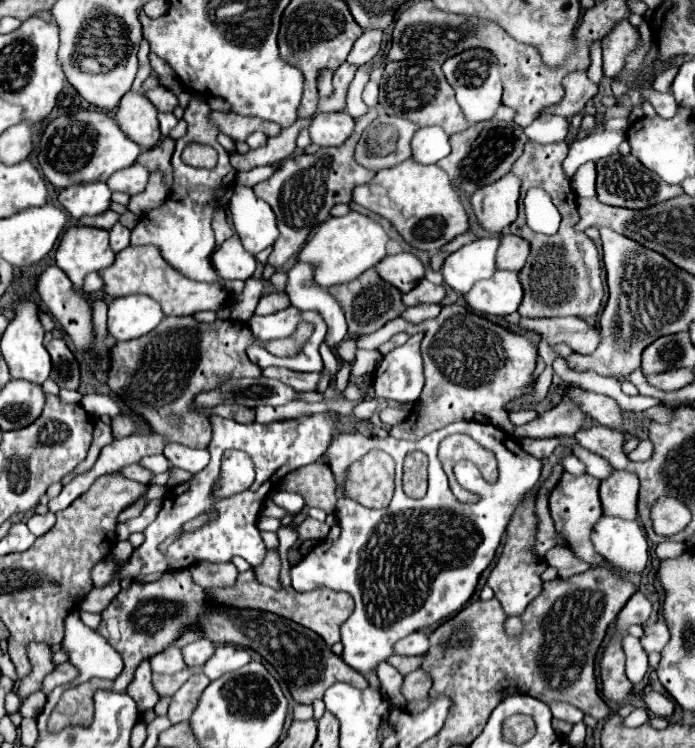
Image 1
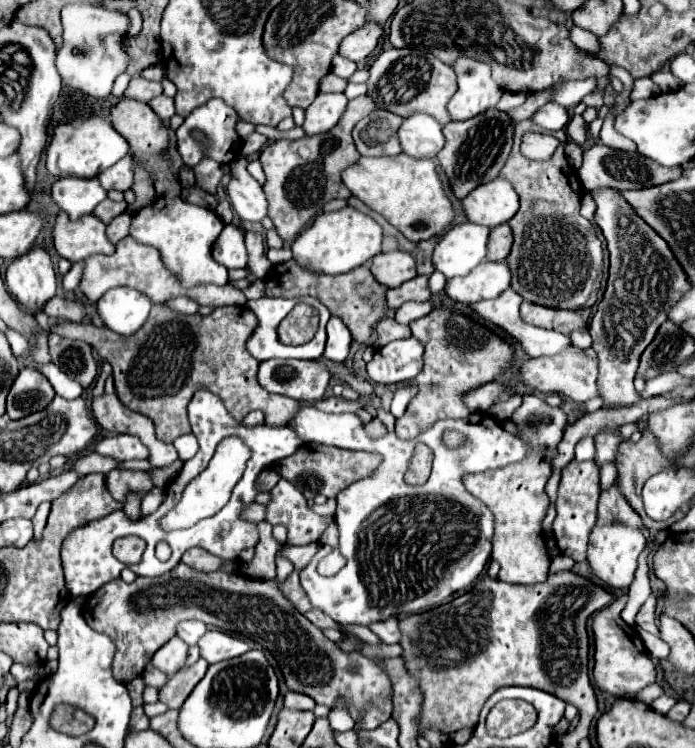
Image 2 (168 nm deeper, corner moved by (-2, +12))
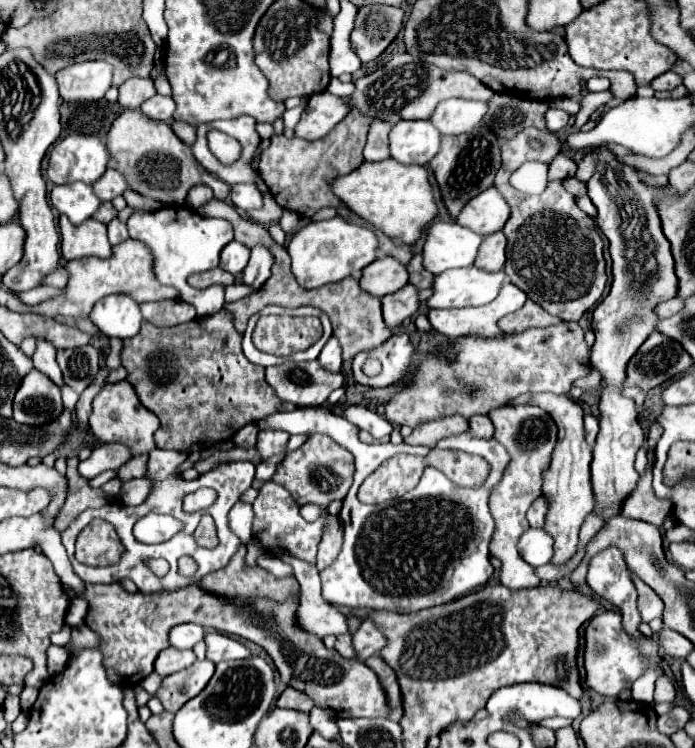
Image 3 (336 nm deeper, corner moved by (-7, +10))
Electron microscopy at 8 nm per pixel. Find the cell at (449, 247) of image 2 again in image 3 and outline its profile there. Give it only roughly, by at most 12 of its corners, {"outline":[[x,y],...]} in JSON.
{"outline":[[433,222],[423,268],[441,274],[475,262],[481,236]]}

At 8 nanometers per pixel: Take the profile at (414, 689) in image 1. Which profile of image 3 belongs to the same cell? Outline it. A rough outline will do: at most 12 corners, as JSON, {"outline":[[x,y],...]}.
{"outline":[[375,654],[365,664],[389,702],[389,720],[403,716],[395,672]]}

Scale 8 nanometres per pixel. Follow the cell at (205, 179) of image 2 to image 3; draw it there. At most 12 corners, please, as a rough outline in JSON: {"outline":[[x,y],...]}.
{"outline":[[125,110],[107,132],[107,166],[131,190],[183,206],[197,184],[229,186],[169,124]]}

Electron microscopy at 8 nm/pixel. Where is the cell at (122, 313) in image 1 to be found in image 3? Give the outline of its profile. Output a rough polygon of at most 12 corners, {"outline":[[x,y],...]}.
{"outline":[[123,294],[101,298],[89,320],[109,338],[131,338],[143,316]]}

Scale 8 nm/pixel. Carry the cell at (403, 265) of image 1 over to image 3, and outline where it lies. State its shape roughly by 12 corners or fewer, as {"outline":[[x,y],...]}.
{"outline":[[391,256],[371,262],[359,280],[377,298],[407,284],[407,270]]}

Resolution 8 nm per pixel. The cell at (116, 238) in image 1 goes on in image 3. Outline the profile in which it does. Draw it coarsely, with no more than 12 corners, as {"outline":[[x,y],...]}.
{"outline":[[119,218],[107,224],[113,246],[129,238],[125,222]]}

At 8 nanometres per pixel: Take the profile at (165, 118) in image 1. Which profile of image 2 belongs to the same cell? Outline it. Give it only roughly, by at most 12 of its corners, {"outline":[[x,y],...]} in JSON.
{"outline":[[156,96],[148,102],[152,110],[168,122],[174,114],[174,100]]}

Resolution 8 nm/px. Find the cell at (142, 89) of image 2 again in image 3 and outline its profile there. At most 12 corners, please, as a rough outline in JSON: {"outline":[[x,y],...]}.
{"outline":[[131,78],[119,86],[121,108],[139,108],[155,96],[153,80]]}

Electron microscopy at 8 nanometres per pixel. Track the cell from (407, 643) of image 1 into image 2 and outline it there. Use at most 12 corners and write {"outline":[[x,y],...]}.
{"outline":[[390,618],[372,624],[384,644],[396,644],[402,638],[400,620]]}

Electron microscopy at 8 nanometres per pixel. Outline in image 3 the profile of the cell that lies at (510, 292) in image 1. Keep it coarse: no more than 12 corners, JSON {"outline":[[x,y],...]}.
{"outline":[[475,266],[433,278],[429,308],[483,306],[507,274]]}

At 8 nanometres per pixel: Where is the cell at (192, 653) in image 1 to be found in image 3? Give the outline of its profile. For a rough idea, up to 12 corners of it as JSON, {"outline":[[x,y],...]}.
{"outline":[[179,624],[169,632],[169,644],[179,650],[203,640],[199,624]]}

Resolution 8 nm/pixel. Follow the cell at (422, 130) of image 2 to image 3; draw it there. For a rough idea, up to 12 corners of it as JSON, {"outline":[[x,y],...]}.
{"outline":[[399,120],[389,152],[401,164],[427,164],[441,134],[427,120]]}

